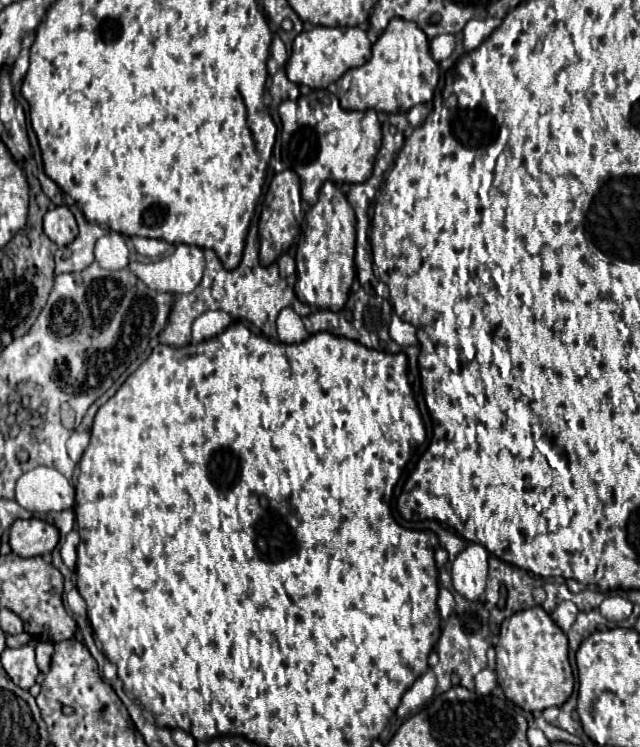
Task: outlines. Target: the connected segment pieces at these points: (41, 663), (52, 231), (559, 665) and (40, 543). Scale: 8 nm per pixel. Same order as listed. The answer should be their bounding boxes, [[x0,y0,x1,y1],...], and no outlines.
[[36,641,54,674],[43,207,77,247],[495,607,573,711],[9,519,59,557]]

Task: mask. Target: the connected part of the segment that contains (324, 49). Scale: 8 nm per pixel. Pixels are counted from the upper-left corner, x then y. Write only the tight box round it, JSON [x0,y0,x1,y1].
[287,27,371,89]

